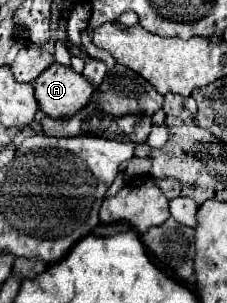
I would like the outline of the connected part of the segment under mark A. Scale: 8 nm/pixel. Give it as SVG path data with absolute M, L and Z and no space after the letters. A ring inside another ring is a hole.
M54 62L36 78L34 96L48 118L72 118L88 104L92 84L72 68Z

